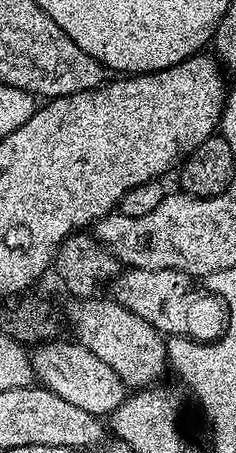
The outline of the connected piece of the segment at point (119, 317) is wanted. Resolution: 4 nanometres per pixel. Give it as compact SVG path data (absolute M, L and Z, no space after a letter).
M76 298L71 303L66 320L67 323L69 320L76 324L75 339L98 354L98 358L102 358L102 362L106 362L106 366L110 366L110 370L114 370L129 389L151 389L155 385L152 383L162 379L164 371L169 371L165 337L154 326L150 326L150 322L138 318L111 298Z

